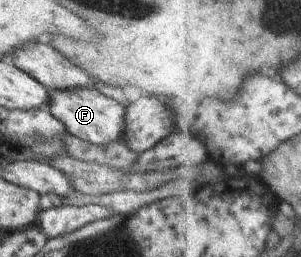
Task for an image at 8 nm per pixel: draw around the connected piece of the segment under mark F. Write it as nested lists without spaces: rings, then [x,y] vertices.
[[[92,87],[48,94],[50,101],[49,106],[46,104],[46,110],[53,118],[62,122],[71,136],[100,147],[121,142],[125,130],[125,104],[106,98]]]

